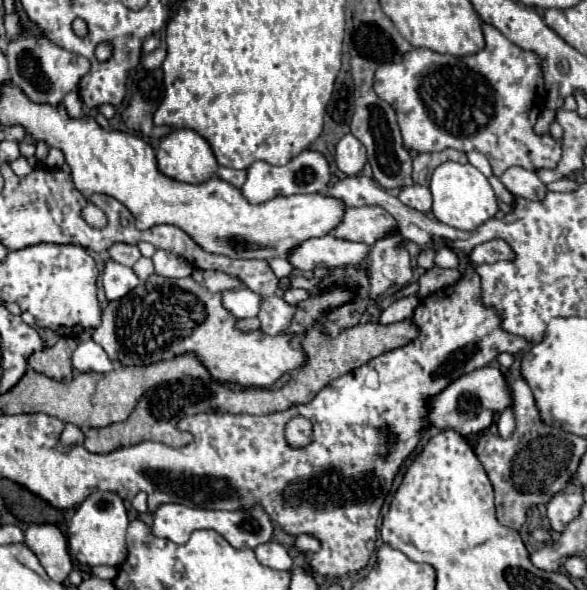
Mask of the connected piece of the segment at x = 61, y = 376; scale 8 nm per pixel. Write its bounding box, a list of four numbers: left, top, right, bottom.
[29,337,79,381]

